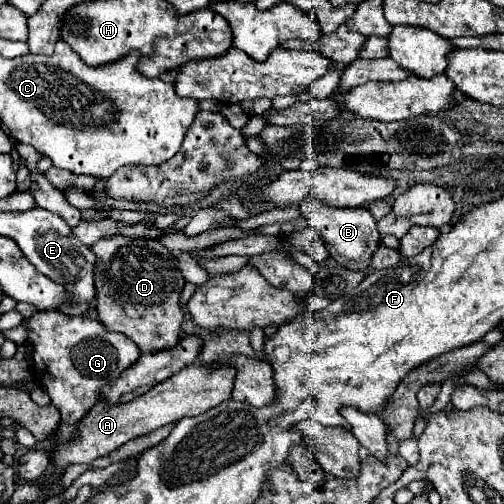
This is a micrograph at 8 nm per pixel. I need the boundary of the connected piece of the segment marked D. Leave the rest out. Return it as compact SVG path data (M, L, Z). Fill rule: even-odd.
M128 237L98 241L98 245L92 245L92 251L96 255L96 313L106 329L124 333L142 353L174 347L182 335L180 325L184 321L178 305L184 277L174 253L158 241L132 241Z

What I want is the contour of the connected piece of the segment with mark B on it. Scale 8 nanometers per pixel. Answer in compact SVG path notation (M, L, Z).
M306 201L306 205L300 205L300 211L308 217L310 227L322 237L330 257L340 263L342 267L350 271L370 273L370 267L350 267L350 261L360 261L364 255L372 257L380 247L380 233L376 227L376 219L372 213L364 207L358 209L326 209L322 201Z

